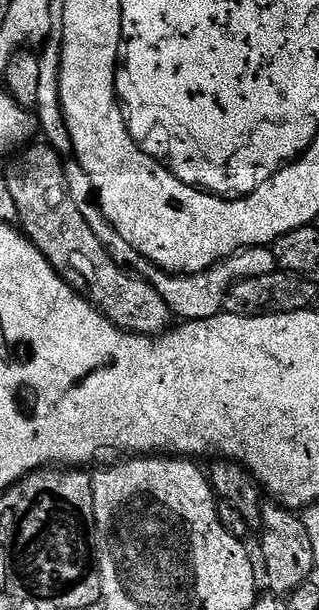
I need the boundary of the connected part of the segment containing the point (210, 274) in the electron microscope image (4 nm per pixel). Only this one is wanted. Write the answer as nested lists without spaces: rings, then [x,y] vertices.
[[[66,159],[64,165],[71,198],[75,202],[75,206],[79,206],[79,214],[83,214],[87,226],[91,226],[91,231],[95,233],[95,238],[99,238],[99,242],[103,242],[103,250],[107,250],[107,254],[111,254],[111,258],[120,268],[132,272],[134,276],[155,286],[155,290],[159,290],[159,298],[163,298],[163,302],[167,302],[170,313],[174,317],[181,316],[177,318],[182,321],[215,318],[224,309],[225,299],[231,286],[235,286],[247,278],[278,271],[272,247],[266,246],[264,248],[244,248],[242,252],[237,252],[234,256],[227,257],[226,260],[220,260],[206,272],[196,272],[193,276],[178,276],[164,272],[159,266],[155,266],[147,258],[143,258],[143,254],[139,254],[131,246],[127,246],[127,242],[123,242],[123,238],[119,238],[115,226],[111,226],[111,222],[107,222],[103,210],[97,205],[97,195],[91,186],[91,178],[87,178],[87,170],[83,170],[83,166],[79,166],[77,159]]]

